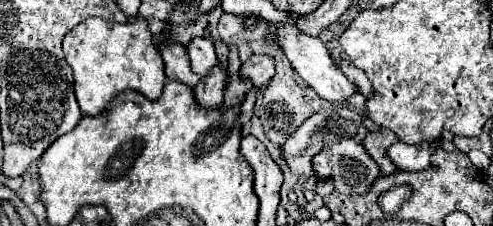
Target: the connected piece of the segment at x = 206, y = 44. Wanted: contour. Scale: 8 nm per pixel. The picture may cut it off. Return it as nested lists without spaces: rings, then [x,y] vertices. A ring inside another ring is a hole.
[[[211,37],[193,39],[187,45],[187,51],[189,51],[189,59],[191,59],[191,69],[199,77],[211,73],[211,69],[217,65],[217,53],[215,53],[215,45],[213,45]]]

